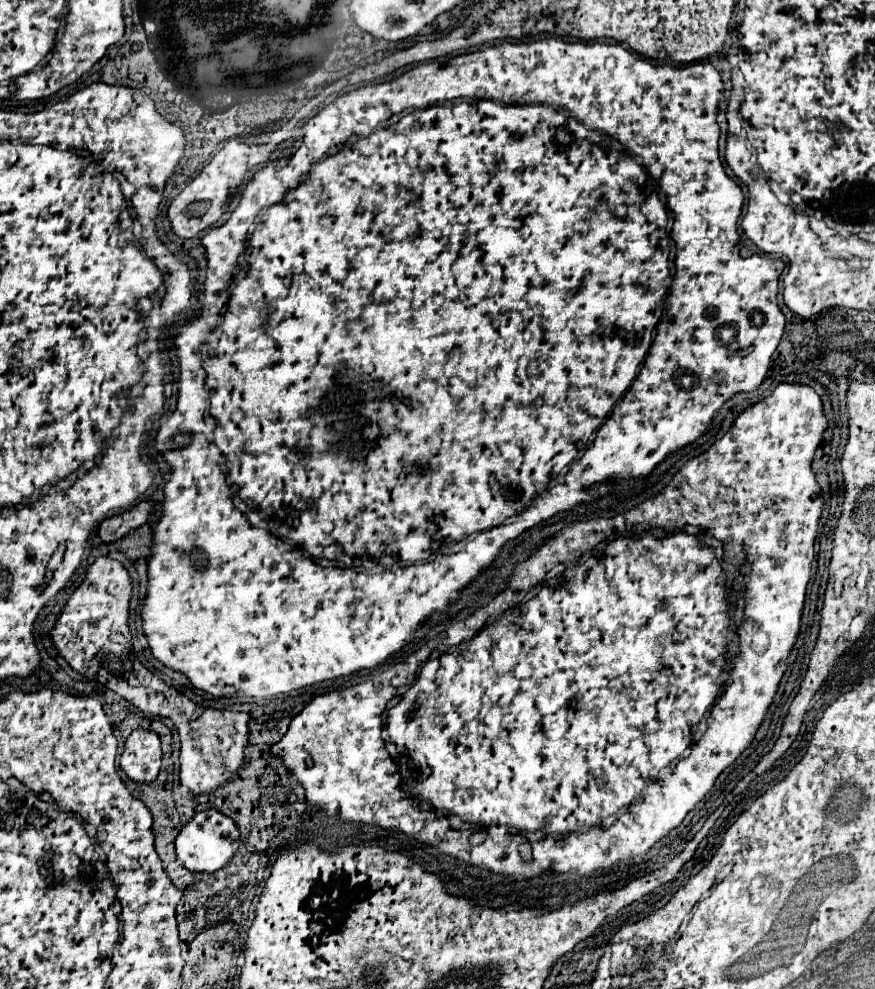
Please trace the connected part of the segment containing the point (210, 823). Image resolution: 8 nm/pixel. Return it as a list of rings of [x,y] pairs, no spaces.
[[[216,809],[202,811],[194,815],[176,837],[176,859],[184,865],[184,869],[194,873],[216,873],[220,871],[238,851],[240,847],[240,831],[236,823],[222,815]]]

